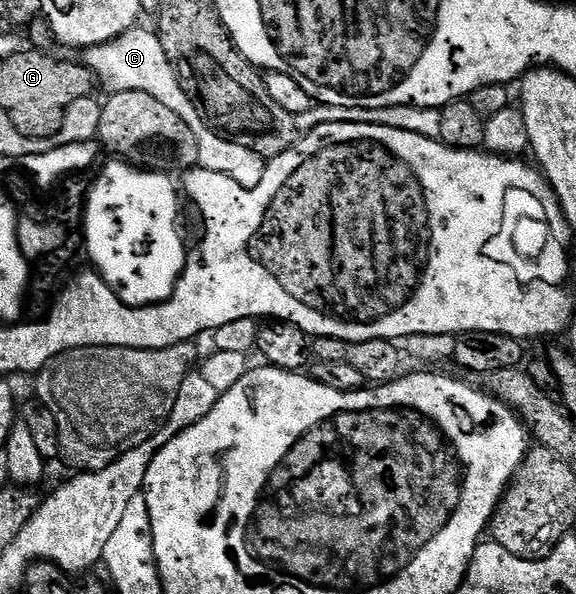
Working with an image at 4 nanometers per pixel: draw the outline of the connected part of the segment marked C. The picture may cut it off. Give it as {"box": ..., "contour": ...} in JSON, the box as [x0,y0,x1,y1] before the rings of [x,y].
{"box":[81,26,267,188],"contour":[[[136,26],[121,34],[107,44],[99,44],[82,53],[81,63],[93,70],[96,81],[107,83],[106,91],[112,92],[144,92],[153,94],[157,102],[169,106],[177,118],[181,118],[193,130],[199,143],[199,164],[204,168],[225,174],[233,178],[243,188],[255,188],[267,169],[267,160],[258,156],[253,150],[245,150],[245,146],[237,146],[232,140],[219,135],[197,110],[197,106],[185,94],[179,81],[175,67],[165,54],[165,46],[161,46],[158,35],[144,26]]]}

